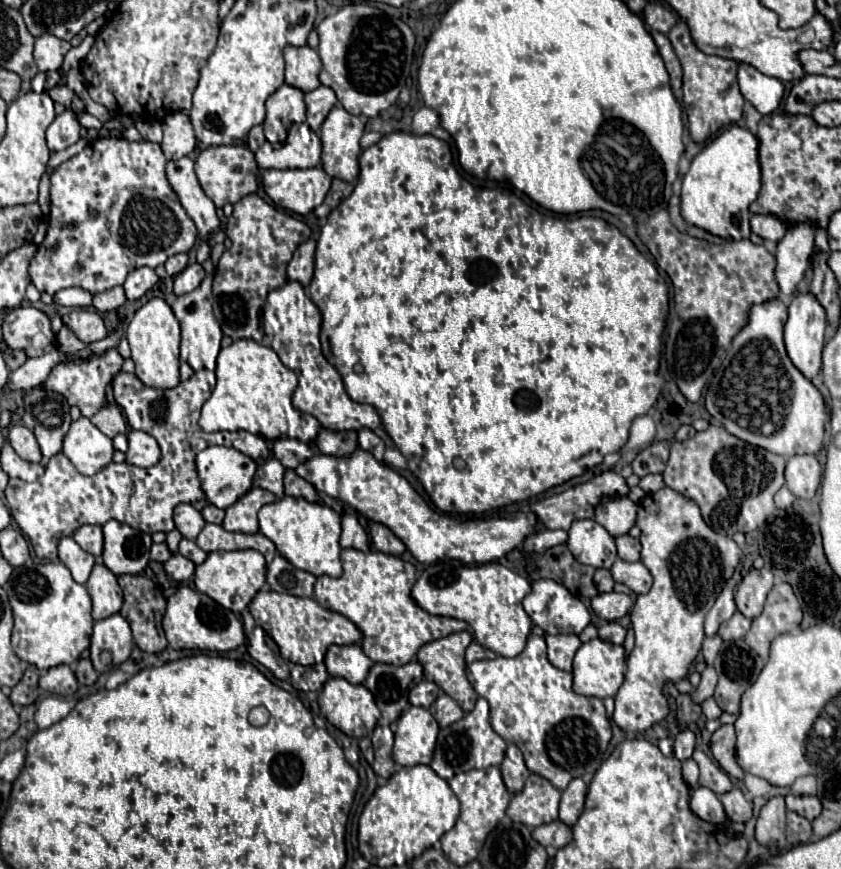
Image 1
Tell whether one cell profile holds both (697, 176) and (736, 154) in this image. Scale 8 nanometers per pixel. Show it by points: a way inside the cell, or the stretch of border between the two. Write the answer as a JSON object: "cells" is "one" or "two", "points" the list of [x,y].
{"cells":"one","points":[[716,163]]}

